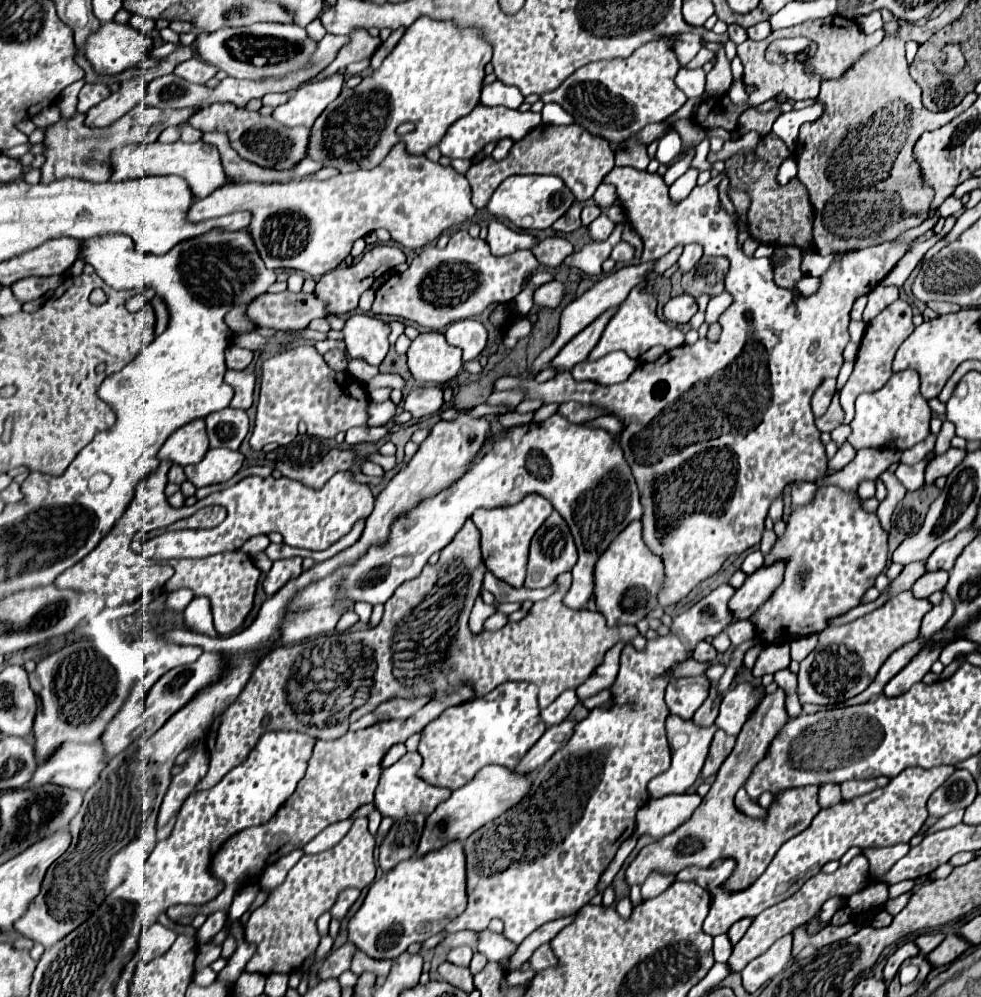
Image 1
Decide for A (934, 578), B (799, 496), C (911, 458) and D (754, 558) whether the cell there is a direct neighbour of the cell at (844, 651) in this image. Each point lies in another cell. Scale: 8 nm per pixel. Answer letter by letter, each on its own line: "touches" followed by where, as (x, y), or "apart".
A: touches (916, 597)
B: apart
C: apart
D: apart

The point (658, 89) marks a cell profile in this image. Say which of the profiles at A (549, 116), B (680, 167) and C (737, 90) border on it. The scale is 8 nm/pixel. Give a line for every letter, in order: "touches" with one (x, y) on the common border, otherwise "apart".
A: touches (563, 109)
B: apart
C: apart

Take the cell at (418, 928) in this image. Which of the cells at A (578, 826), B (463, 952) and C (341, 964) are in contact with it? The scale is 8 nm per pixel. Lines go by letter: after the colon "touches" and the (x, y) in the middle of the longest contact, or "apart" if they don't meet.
A: touches (465, 886)
B: apart
C: touches (353, 944)

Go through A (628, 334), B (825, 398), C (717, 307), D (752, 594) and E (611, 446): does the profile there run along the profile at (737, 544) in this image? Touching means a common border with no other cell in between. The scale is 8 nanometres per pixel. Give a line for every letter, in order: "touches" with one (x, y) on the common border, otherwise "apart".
A: touches (675, 346)
B: touches (814, 392)
C: touches (729, 306)
D: apart
E: touches (627, 461)

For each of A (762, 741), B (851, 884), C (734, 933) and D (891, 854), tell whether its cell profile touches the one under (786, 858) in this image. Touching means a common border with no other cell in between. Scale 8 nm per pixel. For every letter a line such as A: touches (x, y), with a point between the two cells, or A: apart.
A: touches (773, 858)
B: touches (788, 897)
C: touches (736, 922)
D: touches (885, 846)

